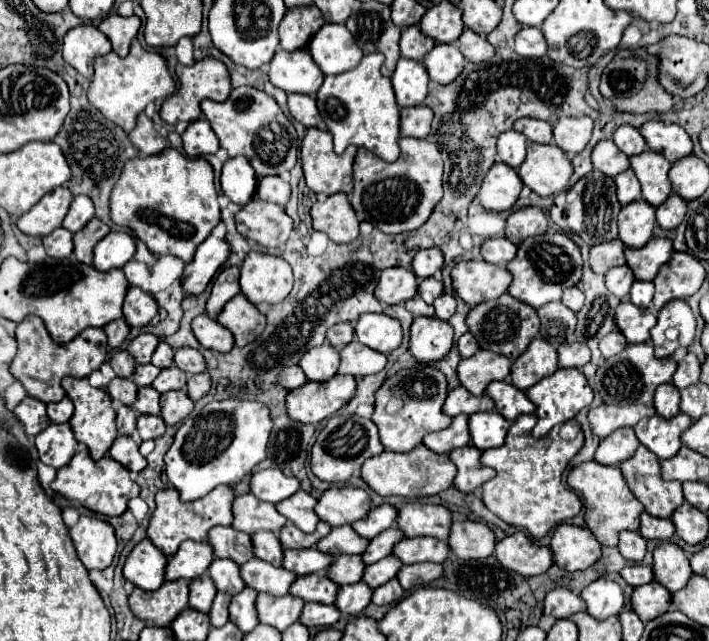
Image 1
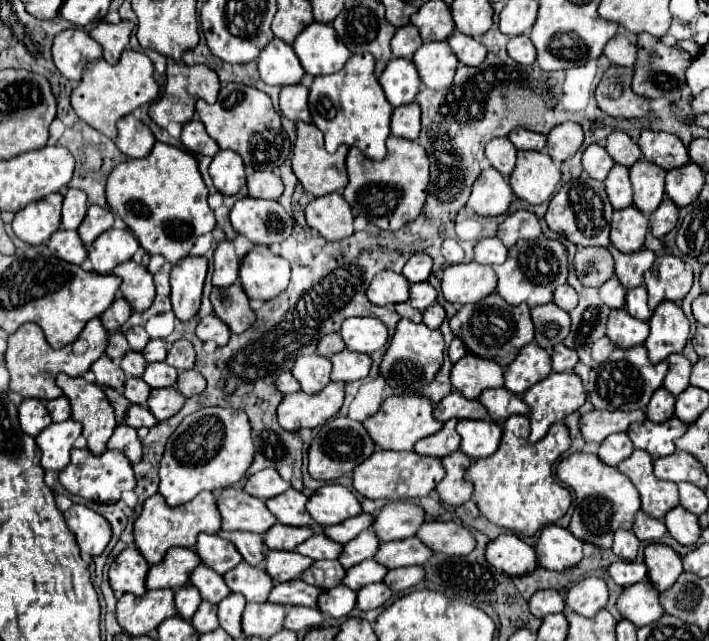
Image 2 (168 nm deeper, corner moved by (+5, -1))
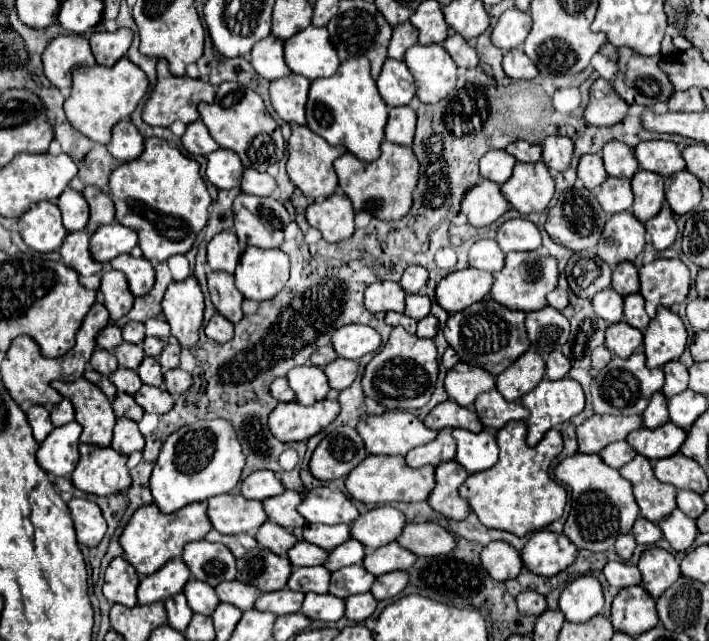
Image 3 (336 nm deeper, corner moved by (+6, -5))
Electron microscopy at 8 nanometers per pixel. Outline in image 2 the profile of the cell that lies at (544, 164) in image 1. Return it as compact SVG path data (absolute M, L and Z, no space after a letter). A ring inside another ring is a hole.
M520 150L516 168L510 174L510 186L518 198L530 204L542 204L554 194L560 178L560 168L546 152Z

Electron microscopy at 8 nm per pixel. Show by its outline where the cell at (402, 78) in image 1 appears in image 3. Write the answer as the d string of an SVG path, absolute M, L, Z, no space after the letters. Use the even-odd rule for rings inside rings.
M393 58L385 60L381 76L377 78L377 88L389 108L405 106L415 96L415 82L409 68L405 62Z

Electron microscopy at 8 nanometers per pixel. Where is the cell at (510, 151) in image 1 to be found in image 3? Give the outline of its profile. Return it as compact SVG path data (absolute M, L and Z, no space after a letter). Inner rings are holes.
M489 150L479 162L481 176L493 180L495 184L503 184L505 180L509 180L509 176L513 174L513 166L515 160L505 150Z

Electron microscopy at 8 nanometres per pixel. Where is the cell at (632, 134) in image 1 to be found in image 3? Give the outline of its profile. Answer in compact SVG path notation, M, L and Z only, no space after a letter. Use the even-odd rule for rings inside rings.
M617 140L603 146L603 162L605 162L607 174L615 178L631 180L633 174L639 170L633 150L627 144L621 144Z

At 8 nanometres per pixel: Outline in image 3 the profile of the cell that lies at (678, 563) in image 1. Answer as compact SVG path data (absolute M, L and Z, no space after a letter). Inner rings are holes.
M647 548L639 558L639 568L641 586L653 598L659 598L681 576L679 562L663 548Z

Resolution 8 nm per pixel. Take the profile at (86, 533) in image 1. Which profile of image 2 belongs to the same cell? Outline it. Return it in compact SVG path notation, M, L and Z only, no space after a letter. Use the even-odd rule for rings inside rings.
M74 504L68 512L64 512L64 518L68 528L74 532L82 554L94 558L104 552L112 538L112 530L106 518L84 504Z

